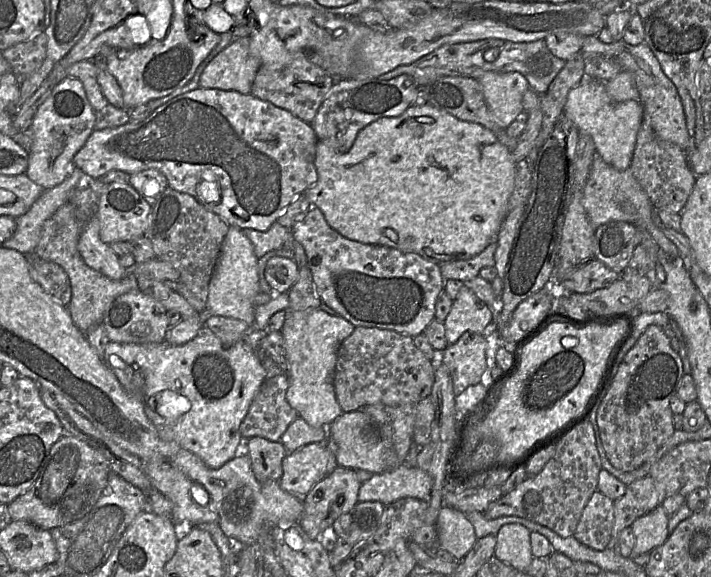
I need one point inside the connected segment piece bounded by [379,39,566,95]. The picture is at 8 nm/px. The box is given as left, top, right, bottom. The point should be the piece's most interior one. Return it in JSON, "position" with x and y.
{"position":[534,60]}

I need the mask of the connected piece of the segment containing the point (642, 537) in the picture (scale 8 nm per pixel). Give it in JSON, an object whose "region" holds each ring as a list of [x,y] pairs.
{"region":[[[662,504],[637,518],[630,526],[635,545],[629,557],[633,559],[637,553],[648,553],[662,545],[669,536],[668,520],[669,516]]]}

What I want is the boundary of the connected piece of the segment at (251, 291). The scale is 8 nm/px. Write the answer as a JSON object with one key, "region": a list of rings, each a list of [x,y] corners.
{"region":[[[229,226],[224,238],[218,261],[209,282],[207,311],[209,314],[235,318],[250,327],[254,323],[254,298],[261,292],[258,273],[258,258],[251,241],[243,231]]]}

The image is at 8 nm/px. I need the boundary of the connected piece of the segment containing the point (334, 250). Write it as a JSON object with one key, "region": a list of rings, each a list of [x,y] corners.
{"region":[[[311,207],[290,230],[304,248],[322,303],[355,327],[386,329],[415,337],[435,319],[435,304],[445,282],[439,265],[416,253],[350,240],[331,228],[317,207]]]}

